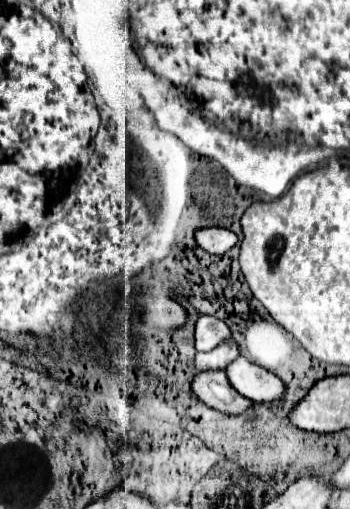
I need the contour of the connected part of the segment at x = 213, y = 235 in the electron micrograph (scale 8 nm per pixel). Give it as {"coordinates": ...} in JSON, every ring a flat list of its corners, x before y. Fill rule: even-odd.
{"coordinates":[[218,226,198,228,194,236,196,236,198,246,206,250,208,254,226,254,238,242,238,236,232,230,218,228]]}

